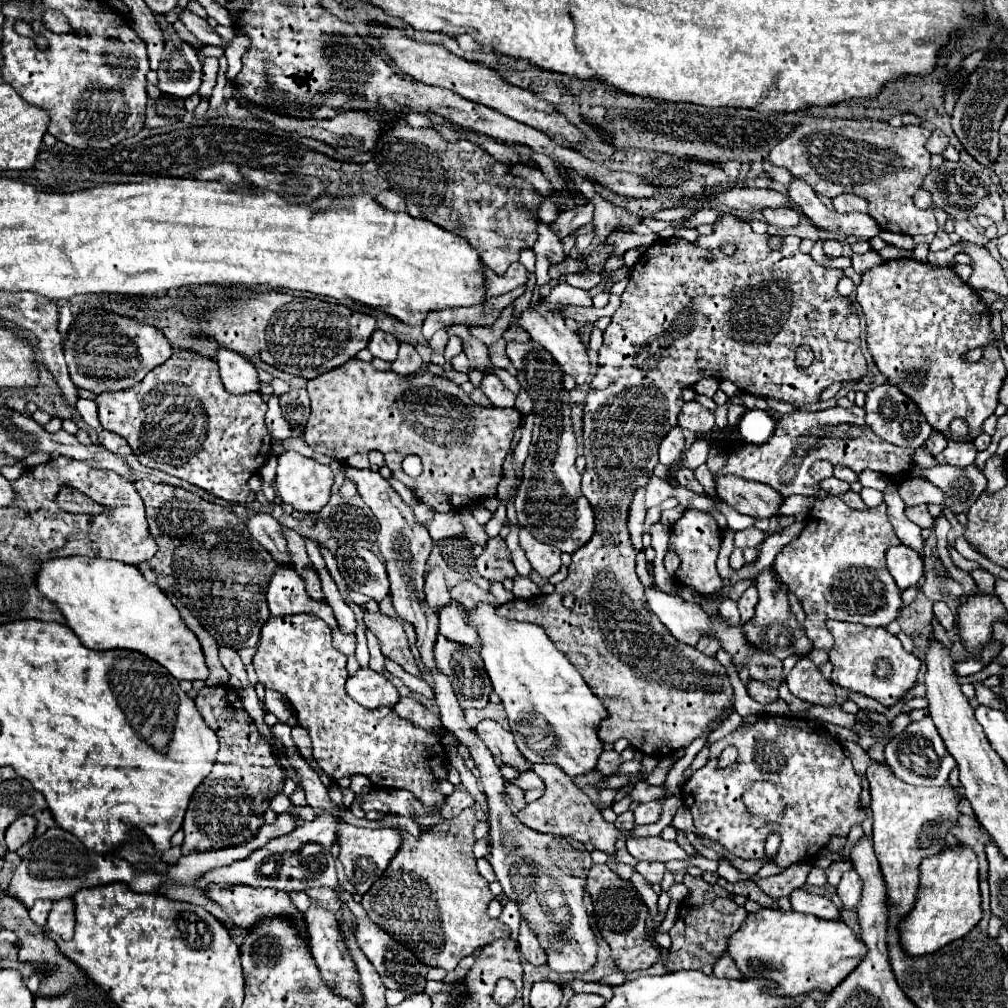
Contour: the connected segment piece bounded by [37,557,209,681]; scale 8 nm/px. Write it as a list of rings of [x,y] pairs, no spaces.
[[[99,557],[51,559],[41,565],[37,587],[49,601],[59,605],[59,609],[63,611],[67,619],[67,625],[73,629],[73,633],[81,639],[85,647],[97,649],[97,651],[109,651],[109,649],[139,651],[147,657],[153,657],[179,681],[181,679],[207,681],[209,669],[205,665],[205,657],[203,657],[197,637],[185,625],[185,621],[181,619],[175,605],[167,599],[167,595],[157,585],[145,581],[135,565],[127,565],[127,563],[111,561],[111,559],[99,559]]]

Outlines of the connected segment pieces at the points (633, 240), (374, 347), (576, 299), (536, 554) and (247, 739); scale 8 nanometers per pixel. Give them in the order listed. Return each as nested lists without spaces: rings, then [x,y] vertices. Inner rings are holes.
[[[613,231],[605,241],[603,245],[613,245],[615,251],[613,255],[623,255],[627,249],[631,247],[639,247],[639,245],[651,245],[657,237],[651,233],[651,235],[635,235],[635,233],[625,233],[625,231]]]
[[[377,329],[373,335],[371,335],[371,341],[369,341],[369,347],[367,347],[375,357],[383,359],[383,361],[393,361],[397,359],[397,349],[399,349],[399,341],[391,335],[391,333],[385,333],[381,329]]]
[[[559,283],[557,287],[551,289],[551,293],[541,299],[545,303],[549,303],[551,307],[561,307],[561,305],[577,305],[577,307],[593,307],[591,303],[591,293],[589,291],[583,291],[583,289],[577,289],[577,287],[571,287],[567,283]]]
[[[519,526],[519,543],[533,567],[533,571],[537,571],[541,577],[551,577],[553,573],[559,571],[561,567],[561,551],[557,551],[557,547],[539,543],[537,539],[531,537],[531,533],[525,527]]]
[[[205,685],[197,695],[195,705],[205,723],[209,719],[207,725],[217,733],[221,749],[213,771],[195,789],[185,813],[183,855],[189,855],[189,851],[211,851],[217,847],[235,847],[237,843],[245,843],[245,839],[257,835],[259,827],[265,823],[263,815],[269,809],[271,799],[283,791],[283,773],[273,749],[243,709],[237,691],[229,685]],[[205,783],[213,783],[213,787],[205,787]]]

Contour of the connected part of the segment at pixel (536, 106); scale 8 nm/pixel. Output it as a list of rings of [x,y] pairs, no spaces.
[[[371,25],[371,31],[375,37],[379,37],[379,43],[385,47],[385,51],[389,53],[389,57],[395,61],[395,65],[407,73],[409,77],[413,77],[415,81],[421,81],[421,83],[427,83],[427,85],[437,85],[437,87],[443,87],[443,89],[449,89],[449,91],[455,91],[457,95],[461,95],[463,99],[469,99],[469,101],[475,101],[475,103],[481,103],[489,109],[495,109],[515,121],[521,121],[525,125],[531,125],[531,127],[537,127],[539,131],[543,133],[553,133],[553,135],[561,135],[565,137],[569,143],[577,143],[577,141],[583,141],[583,133],[571,125],[563,115],[559,115],[551,103],[545,103],[543,99],[539,99],[537,95],[533,95],[531,91],[527,89],[521,89],[521,87],[515,87],[515,85],[509,85],[507,81],[503,81],[499,77],[497,71],[481,65],[481,63],[469,63],[469,61],[463,61],[459,59],[457,55],[449,53],[445,47],[441,45],[427,45],[427,43],[417,43],[409,37],[403,35],[401,29],[389,29],[389,27],[383,27],[383,25]]]

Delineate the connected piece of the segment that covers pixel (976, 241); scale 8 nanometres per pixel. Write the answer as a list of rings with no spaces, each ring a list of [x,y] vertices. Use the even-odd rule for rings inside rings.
[[[959,219],[955,221],[955,233],[963,239],[963,241],[969,241],[973,245],[981,245],[983,249],[989,251],[989,239],[985,239],[985,235],[981,235],[973,223],[969,223],[967,219]]]

